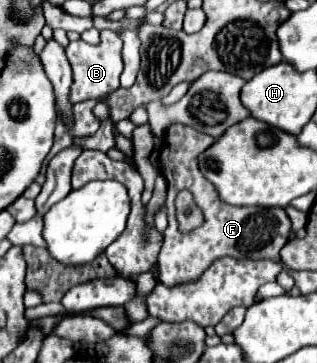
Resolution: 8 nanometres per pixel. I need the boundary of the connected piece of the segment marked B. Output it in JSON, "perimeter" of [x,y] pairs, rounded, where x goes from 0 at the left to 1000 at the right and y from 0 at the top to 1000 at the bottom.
{"perimeter":[[[353,83],[315,88],[315,121],[278,121],[265,110],[240,110],[240,116],[221,116],[208,127],[208,154],[227,176],[227,204],[233,204],[233,226],[221,237],[221,281],[227,287],[259,281],[259,275],[322,270],[379,237],[372,215],[391,193],[379,138],[385,138],[385,110]]]}

